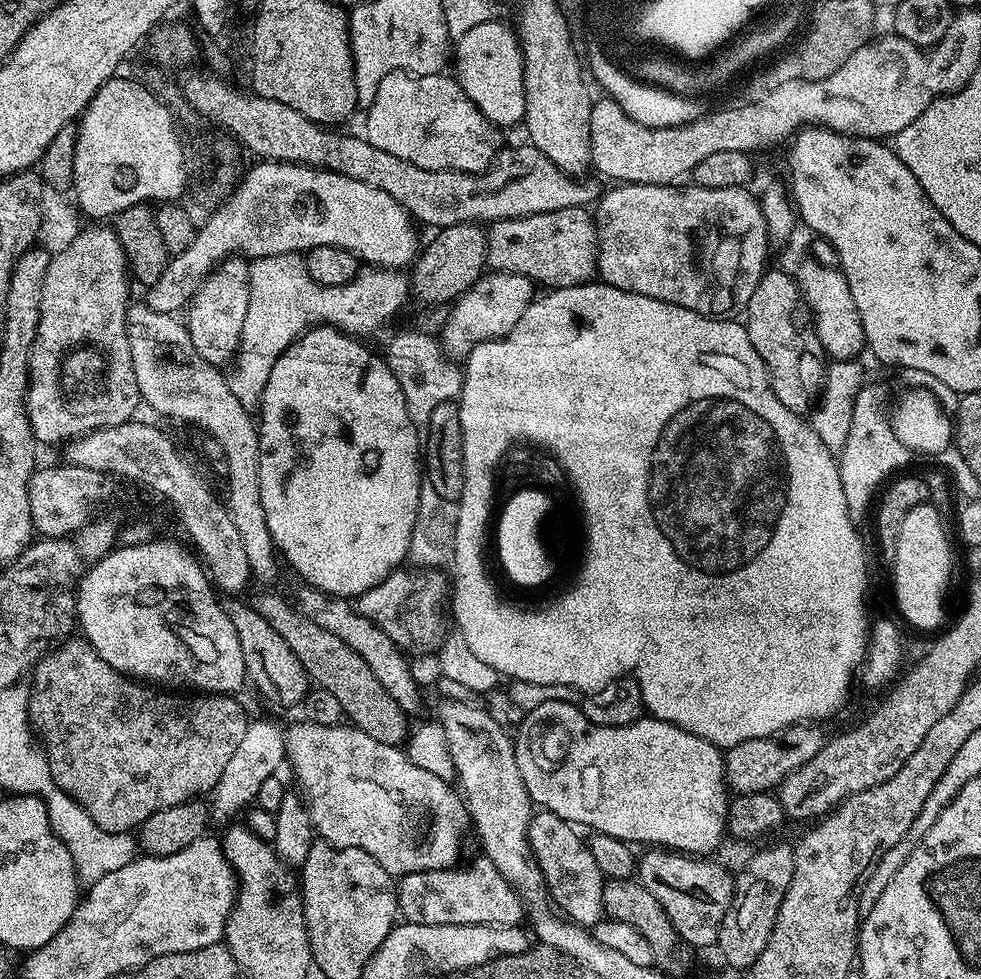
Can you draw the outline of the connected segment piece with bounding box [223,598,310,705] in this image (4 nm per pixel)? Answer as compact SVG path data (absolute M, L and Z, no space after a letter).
M228 598L223 605L224 613L238 634L238 646L242 646L242 662L247 679L256 683L257 690L266 699L276 704L299 705L310 687L302 662L298 662L294 650L286 646L285 640L270 626L270 622L266 622L266 618L262 618L262 614L258 614L256 607L242 601L240 598Z

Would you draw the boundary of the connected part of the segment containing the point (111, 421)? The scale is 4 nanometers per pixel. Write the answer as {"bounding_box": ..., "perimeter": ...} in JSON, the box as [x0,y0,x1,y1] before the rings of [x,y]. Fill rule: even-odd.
{"bounding_box":[28,227,142,445],"perimeter":[[[81,227],[80,233],[74,238],[74,242],[67,246],[66,250],[62,250],[49,259],[46,282],[42,282],[42,302],[40,303],[38,330],[30,354],[30,370],[28,371],[28,421],[32,427],[33,436],[41,445],[56,443],[59,445],[69,438],[83,436],[85,432],[129,423],[135,417],[132,415],[135,414],[136,407],[141,407],[142,404],[138,382],[135,381],[134,364],[131,361],[130,342],[127,336],[127,308],[130,303],[130,296],[128,296],[128,280],[130,281],[128,259],[124,256],[122,242],[116,237],[115,227],[92,227],[96,228]]]}

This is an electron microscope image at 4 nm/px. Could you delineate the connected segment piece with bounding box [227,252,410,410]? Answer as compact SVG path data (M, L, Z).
M301 253L274 254L266 258L258 258L248 265L250 270L250 306L246 310L246 322L240 335L240 351L236 353L232 374L227 377L230 390L242 406L249 410L259 405L266 390L266 382L270 378L270 370L274 370L274 362L285 350L296 342L298 337L317 326L339 328L345 334L357 338L368 338L371 332L376 332L380 324L388 324L400 312L400 307L410 300L410 280L401 269L377 268L368 266L342 286L322 286L306 274L306 266Z

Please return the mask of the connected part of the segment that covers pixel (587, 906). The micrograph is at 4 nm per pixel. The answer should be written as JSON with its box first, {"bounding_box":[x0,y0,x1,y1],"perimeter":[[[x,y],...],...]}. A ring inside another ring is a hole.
{"bounding_box":[528,811,606,926],"perimeter":[[[537,811],[532,817],[528,827],[528,842],[532,847],[532,853],[536,856],[536,862],[544,875],[544,882],[548,886],[548,895],[551,903],[567,919],[575,924],[591,926],[597,924],[602,919],[604,907],[602,906],[602,890],[606,877],[598,870],[598,862],[594,862],[594,854],[590,854],[585,837],[579,836],[577,829],[568,821],[558,818],[558,814]]]}

